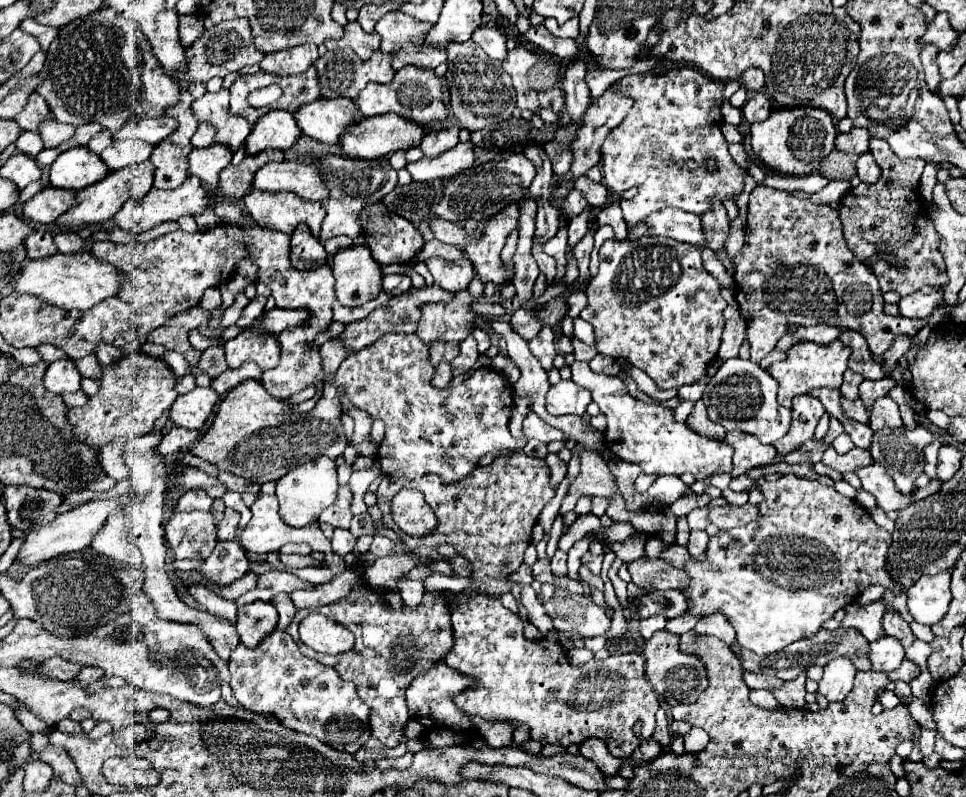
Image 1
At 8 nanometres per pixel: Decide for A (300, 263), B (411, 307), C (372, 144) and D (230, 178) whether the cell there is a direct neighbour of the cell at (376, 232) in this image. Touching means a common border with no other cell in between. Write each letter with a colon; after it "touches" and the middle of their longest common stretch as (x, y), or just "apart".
A: apart
B: apart
C: apart
D: apart

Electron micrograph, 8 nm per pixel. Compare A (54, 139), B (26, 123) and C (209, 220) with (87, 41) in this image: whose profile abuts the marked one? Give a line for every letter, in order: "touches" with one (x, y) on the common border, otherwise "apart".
A: touches (64, 122)
B: touches (47, 104)
C: apart

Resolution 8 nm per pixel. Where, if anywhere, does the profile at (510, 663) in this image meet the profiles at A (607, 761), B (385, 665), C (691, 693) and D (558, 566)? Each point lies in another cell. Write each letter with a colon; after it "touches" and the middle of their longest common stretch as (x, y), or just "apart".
A: touches (605, 745)
B: touches (452, 632)
C: touches (649, 681)
D: apart

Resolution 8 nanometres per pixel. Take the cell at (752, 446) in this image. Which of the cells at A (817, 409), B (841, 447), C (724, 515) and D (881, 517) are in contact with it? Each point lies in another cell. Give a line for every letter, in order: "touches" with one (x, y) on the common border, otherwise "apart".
A: touches (776, 450)
B: apart
C: apart
D: apart

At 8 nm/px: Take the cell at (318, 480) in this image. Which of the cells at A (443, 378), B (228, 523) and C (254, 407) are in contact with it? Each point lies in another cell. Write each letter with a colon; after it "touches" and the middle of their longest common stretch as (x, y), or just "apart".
A: apart
B: apart
C: touches (304, 462)

